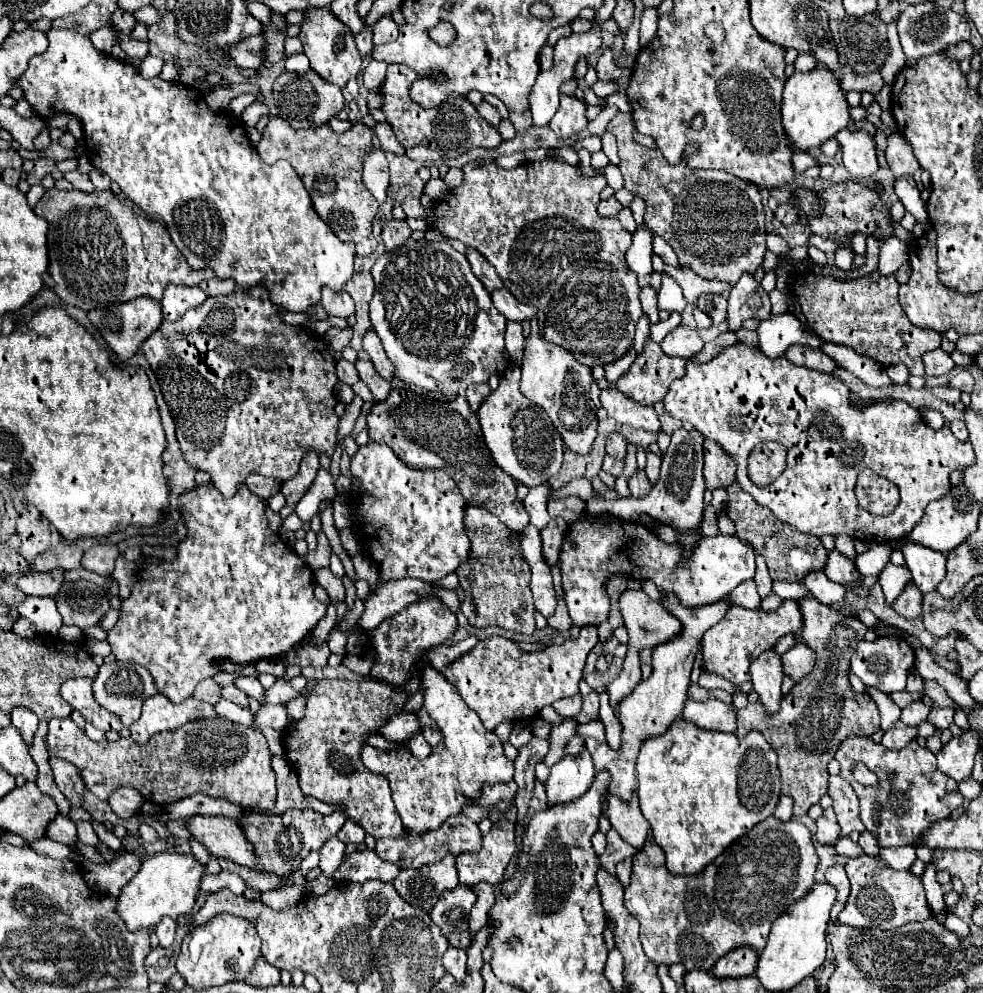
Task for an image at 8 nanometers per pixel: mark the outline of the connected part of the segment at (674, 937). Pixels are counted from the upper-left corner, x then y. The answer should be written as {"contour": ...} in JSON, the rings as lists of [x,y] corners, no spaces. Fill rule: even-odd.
{"contour":[[[775,816],[765,818],[751,832],[735,840],[703,872],[691,876],[671,874],[665,866],[665,852],[661,846],[645,842],[643,850],[633,856],[633,874],[631,884],[625,890],[625,906],[629,914],[641,922],[643,950],[655,964],[671,966],[679,962],[687,970],[711,970],[721,956],[739,946],[751,946],[761,952],[773,920],[811,892],[811,884],[815,884],[815,866],[817,854],[811,842],[811,832],[795,818],[789,822],[781,822]]]}

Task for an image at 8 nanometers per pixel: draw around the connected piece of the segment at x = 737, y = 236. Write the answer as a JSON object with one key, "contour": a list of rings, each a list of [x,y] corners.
{"contour":[[[617,114],[609,124],[607,132],[617,138],[619,144],[619,170],[625,178],[625,188],[637,196],[641,196],[647,204],[645,222],[651,230],[661,236],[679,256],[681,266],[693,268],[699,276],[735,284],[745,272],[755,274],[755,270],[763,264],[763,256],[767,252],[765,246],[765,212],[761,204],[761,192],[755,184],[735,178],[723,170],[691,170],[685,164],[671,166],[659,148],[645,148],[633,140],[633,116]]]}

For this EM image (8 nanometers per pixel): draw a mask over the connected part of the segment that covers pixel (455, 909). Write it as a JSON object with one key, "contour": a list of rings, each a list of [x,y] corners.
{"contour":[[[459,884],[453,890],[445,890],[431,910],[431,920],[445,936],[449,932],[463,932],[467,930],[467,914],[475,900],[477,894],[469,886]]]}

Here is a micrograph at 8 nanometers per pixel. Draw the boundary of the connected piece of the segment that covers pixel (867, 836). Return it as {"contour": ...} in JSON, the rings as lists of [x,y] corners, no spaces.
{"contour":[[[863,832],[861,836],[859,836],[859,846],[863,848],[863,852],[865,854],[869,854],[869,856],[877,856],[877,852],[879,852],[879,846],[877,846],[877,840],[875,840],[875,836],[871,834],[871,832]]]}

